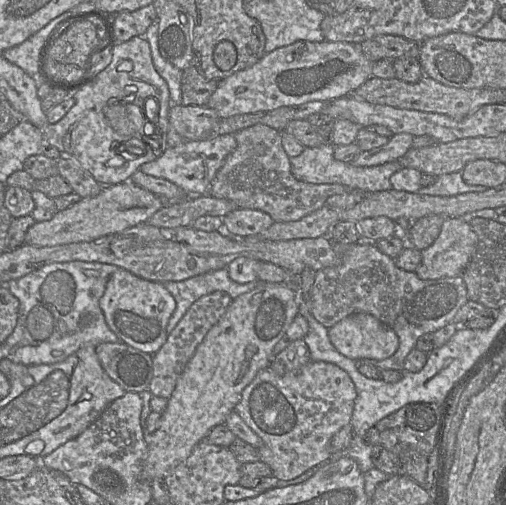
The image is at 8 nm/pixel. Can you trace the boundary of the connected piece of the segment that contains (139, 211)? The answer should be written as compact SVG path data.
M131 181L103 186L101 192L94 197L81 198L70 207L57 211L48 221L36 222L25 235L24 244L38 247L51 247L80 242L92 242L103 237L120 233L128 228L144 224L159 209L163 207L163 199L152 192L135 185Z

